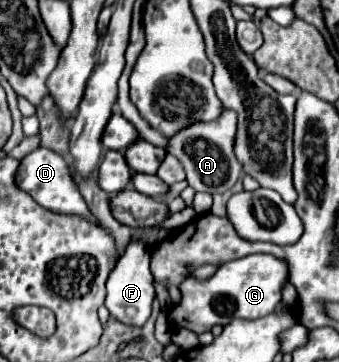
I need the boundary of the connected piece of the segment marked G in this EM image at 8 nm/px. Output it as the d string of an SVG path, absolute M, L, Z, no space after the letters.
M250 254L238 260L230 260L222 264L214 276L210 276L204 282L188 278L186 284L182 284L182 302L174 306L168 314L174 328L188 328L196 334L208 332L214 324L228 324L230 318L244 318L244 320L256 320L280 304L282 286L288 282L288 264L282 258L274 258L272 254Z

